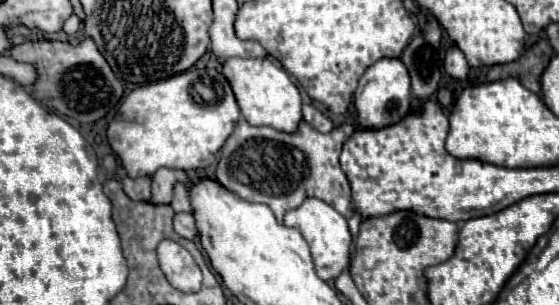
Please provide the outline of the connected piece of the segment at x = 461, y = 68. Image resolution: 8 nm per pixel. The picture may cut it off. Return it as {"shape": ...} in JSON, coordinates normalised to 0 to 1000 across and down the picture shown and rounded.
{"shape":[[[807,151],[796,177],[796,236],[818,262],[828,262],[835,256],[835,236],[839,236],[839,210],[835,210],[835,190],[832,177],[818,157],[818,151]]]}

